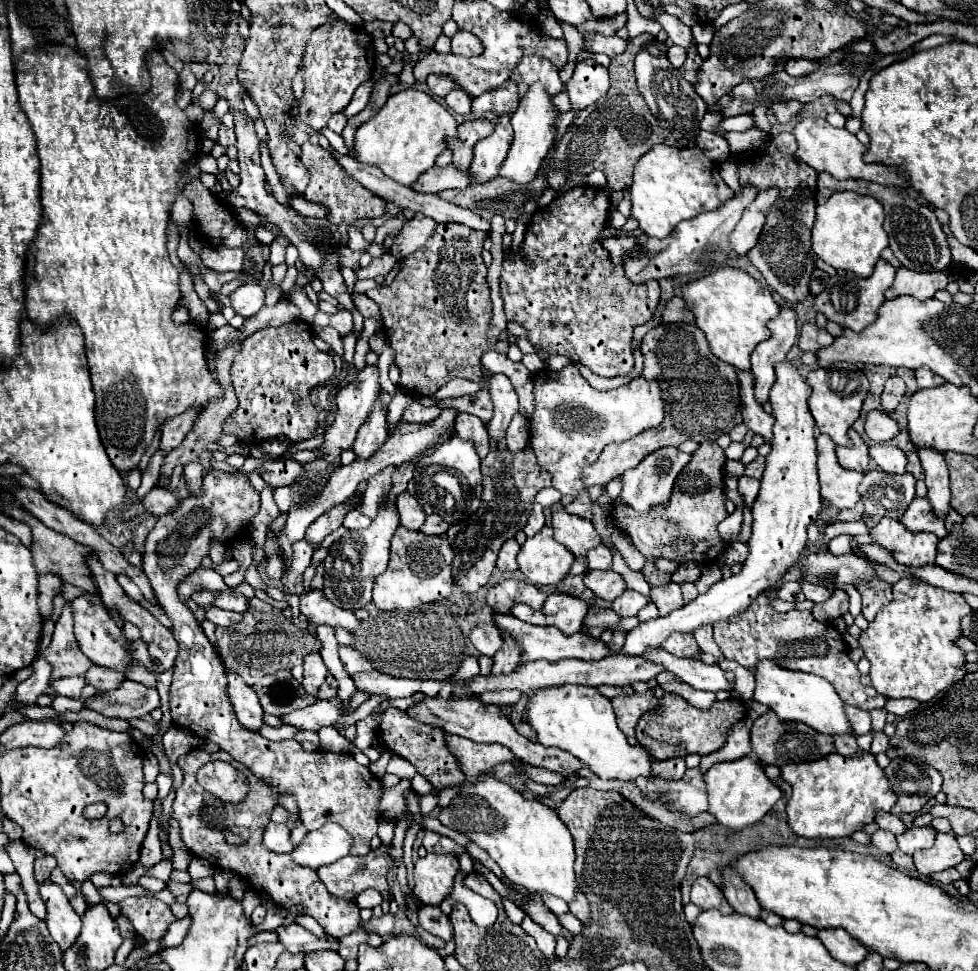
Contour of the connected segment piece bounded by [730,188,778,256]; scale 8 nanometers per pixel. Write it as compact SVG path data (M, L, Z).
M776 188L770 192L758 192L756 200L744 210L740 222L736 224L734 232L730 234L730 246L738 256L746 256L748 250L756 244L756 240L762 232L768 208L776 198L778 198Z

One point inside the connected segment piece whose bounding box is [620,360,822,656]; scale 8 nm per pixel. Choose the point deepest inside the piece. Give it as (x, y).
(789, 501)

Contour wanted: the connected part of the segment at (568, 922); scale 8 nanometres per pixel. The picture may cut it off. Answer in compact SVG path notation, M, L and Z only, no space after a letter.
M570 912L566 916L558 916L558 918L560 918L560 924L564 928L568 928L572 934L580 934L582 932L582 922L578 922Z

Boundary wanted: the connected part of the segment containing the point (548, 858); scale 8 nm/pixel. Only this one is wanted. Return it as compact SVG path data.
M484 776L482 780L466 784L464 794L456 796L448 808L442 808L438 820L484 848L512 884L562 898L568 904L576 898L574 842L556 810L538 800L526 800L498 778Z

